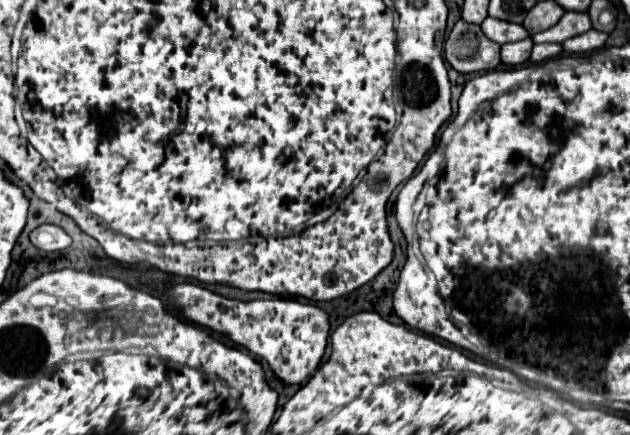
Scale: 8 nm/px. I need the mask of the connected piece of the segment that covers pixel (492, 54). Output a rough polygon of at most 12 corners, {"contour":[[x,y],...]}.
{"contour":[[458,20],[444,56],[462,74],[500,64],[500,44]]}

